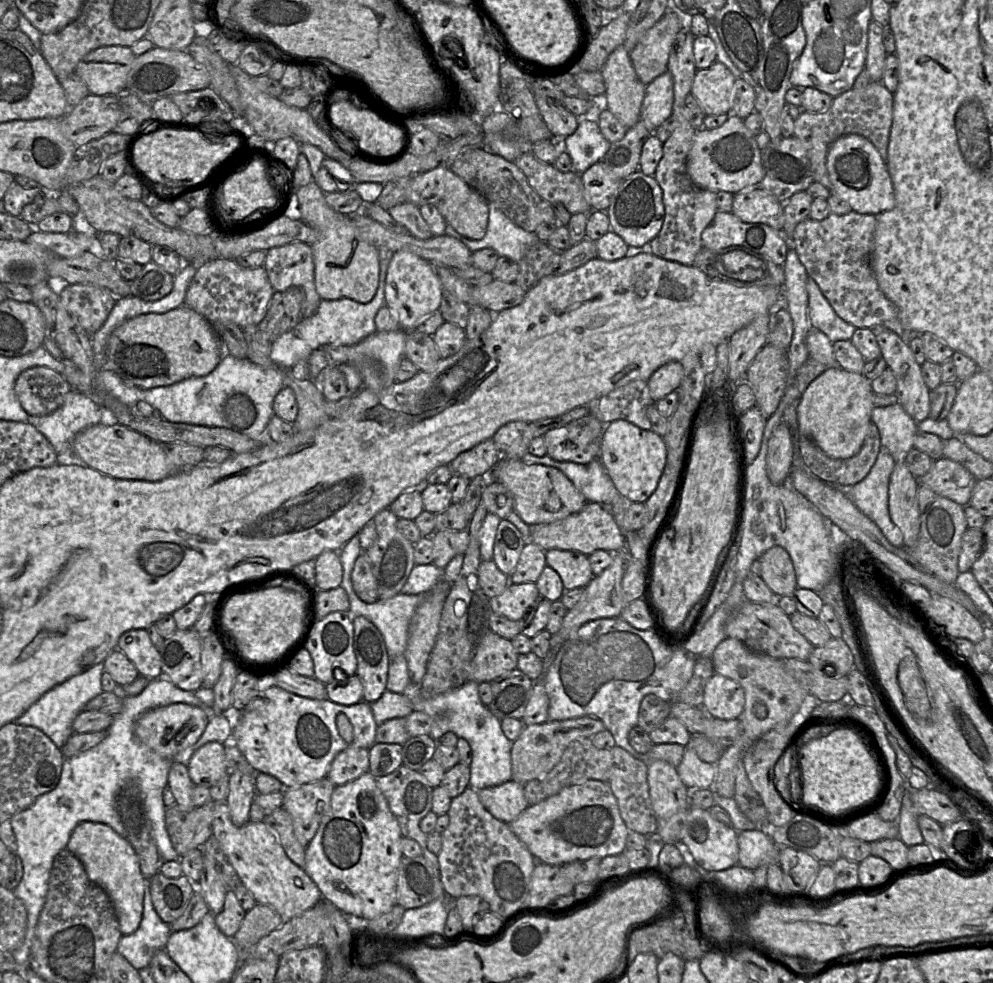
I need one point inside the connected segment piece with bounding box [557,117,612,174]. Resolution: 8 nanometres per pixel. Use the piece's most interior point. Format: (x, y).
(587, 145)

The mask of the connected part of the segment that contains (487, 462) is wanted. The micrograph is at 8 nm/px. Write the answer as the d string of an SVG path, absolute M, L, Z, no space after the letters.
M491 438L462 452L449 466L454 474L472 480L477 477L488 477L501 457L502 452Z

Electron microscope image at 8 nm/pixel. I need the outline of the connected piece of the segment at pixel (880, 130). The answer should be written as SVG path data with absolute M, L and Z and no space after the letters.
M871 81L862 89L851 88L836 96L826 112L804 111L794 120L793 136L797 137L807 150L815 182L821 183L831 191L832 184L826 168L828 149L836 139L847 134L858 134L866 137L886 162L893 121L893 102L893 94L882 82Z

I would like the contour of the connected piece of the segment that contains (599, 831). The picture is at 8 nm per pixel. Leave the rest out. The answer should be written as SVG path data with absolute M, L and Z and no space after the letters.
M587 780L564 787L540 803L528 806L507 824L533 856L554 866L622 854L629 834L611 787L600 780Z

